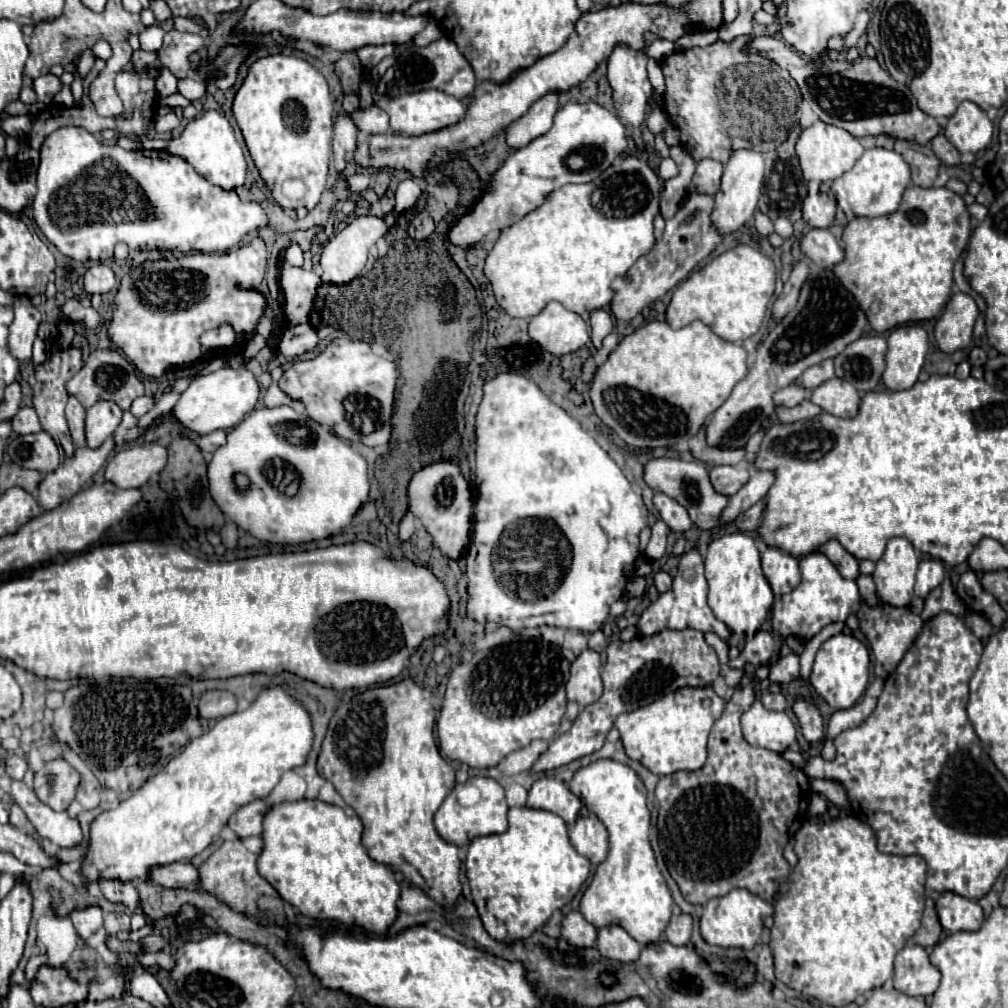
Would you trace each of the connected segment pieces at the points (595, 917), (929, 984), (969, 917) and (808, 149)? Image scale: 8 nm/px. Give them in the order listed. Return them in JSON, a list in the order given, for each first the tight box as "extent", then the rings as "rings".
[{"extent":[570,758,674,946],"rings":[[[604,758],[596,764],[582,766],[574,774],[570,790],[604,822],[610,836],[608,858],[596,868],[580,900],[580,912],[596,928],[618,924],[642,946],[656,942],[670,920],[674,902],[648,840],[650,812],[642,780],[628,764]]]},{"extent":[894,944,940,996],"rings":[[[908,944],[904,946],[894,962],[894,988],[900,992],[906,992],[908,996],[930,996],[936,992],[940,984],[940,972],[934,968],[928,960],[928,952],[922,946]]]},{"extent":[936,892,984,932],"rings":[[[942,892],[936,900],[936,912],[946,932],[978,930],[984,922],[982,908],[976,900],[968,900],[954,892]]]},{"extent":[796,122,864,182],"rings":[[[816,122],[810,128],[802,130],[798,144],[796,144],[796,154],[800,158],[800,168],[804,174],[804,180],[816,180],[816,182],[830,182],[838,176],[842,176],[844,172],[848,172],[854,162],[858,160],[858,156],[862,156],[864,148],[858,142],[858,138],[854,138],[850,132],[824,124],[824,122]]]}]

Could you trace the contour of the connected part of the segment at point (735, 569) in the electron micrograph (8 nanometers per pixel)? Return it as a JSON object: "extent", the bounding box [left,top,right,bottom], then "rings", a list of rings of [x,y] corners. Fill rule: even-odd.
{"extent":[704,534,772,636],"rings":[[[724,534],[708,546],[704,560],[708,582],[708,606],[734,634],[754,636],[766,620],[772,606],[772,588],[760,568],[760,552],[750,534]]]}

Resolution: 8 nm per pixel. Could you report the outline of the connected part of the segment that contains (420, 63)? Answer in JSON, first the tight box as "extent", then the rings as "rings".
{"extent":[396,38,476,98],"rings":[[[440,38],[424,48],[418,48],[414,44],[408,44],[400,50],[398,66],[396,66],[396,86],[400,92],[418,92],[418,90],[428,90],[436,88],[446,94],[452,94],[456,98],[468,98],[474,88],[476,88],[476,76],[470,66],[470,62],[462,56],[454,40],[450,38]]]}

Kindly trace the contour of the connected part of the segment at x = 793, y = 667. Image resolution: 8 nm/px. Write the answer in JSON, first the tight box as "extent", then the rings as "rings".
{"extent":[768,652,800,684],"rings":[[[790,652],[788,656],[780,658],[772,670],[770,670],[770,676],[768,680],[772,684],[788,684],[792,680],[796,680],[800,676],[800,660],[798,660],[798,654]]]}

